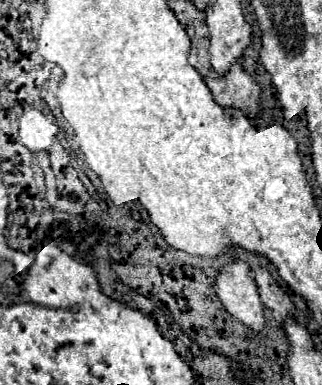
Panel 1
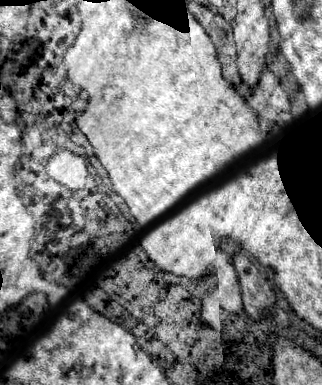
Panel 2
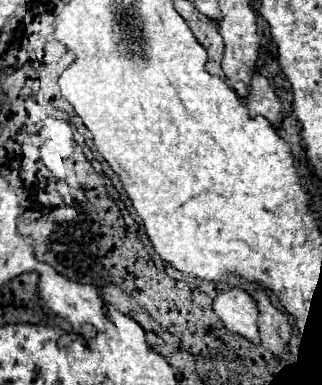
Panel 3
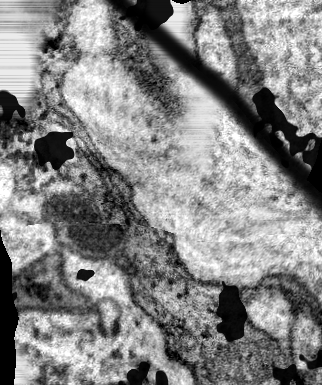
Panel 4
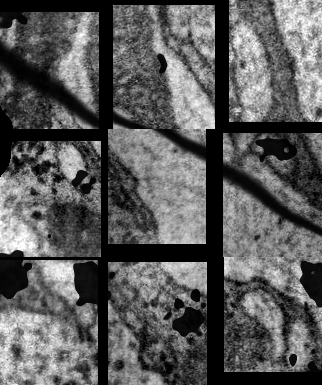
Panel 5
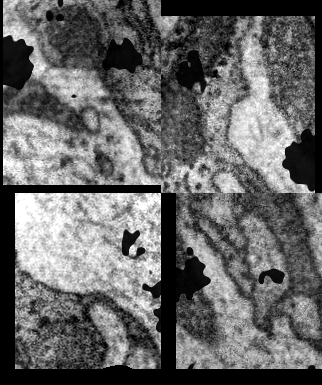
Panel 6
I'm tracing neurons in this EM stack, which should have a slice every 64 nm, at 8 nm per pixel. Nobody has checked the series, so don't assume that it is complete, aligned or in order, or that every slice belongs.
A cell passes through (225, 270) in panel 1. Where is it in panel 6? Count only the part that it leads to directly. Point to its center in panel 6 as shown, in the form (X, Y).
(109, 324)

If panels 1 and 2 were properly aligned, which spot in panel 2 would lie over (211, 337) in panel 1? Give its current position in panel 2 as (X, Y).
(190, 343)

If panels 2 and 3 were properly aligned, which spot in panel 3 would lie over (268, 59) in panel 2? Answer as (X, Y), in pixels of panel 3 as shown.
(255, 50)

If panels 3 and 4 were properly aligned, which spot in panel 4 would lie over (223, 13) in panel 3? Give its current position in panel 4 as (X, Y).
(199, 41)

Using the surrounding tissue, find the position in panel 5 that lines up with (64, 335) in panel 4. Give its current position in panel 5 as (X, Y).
(41, 336)

